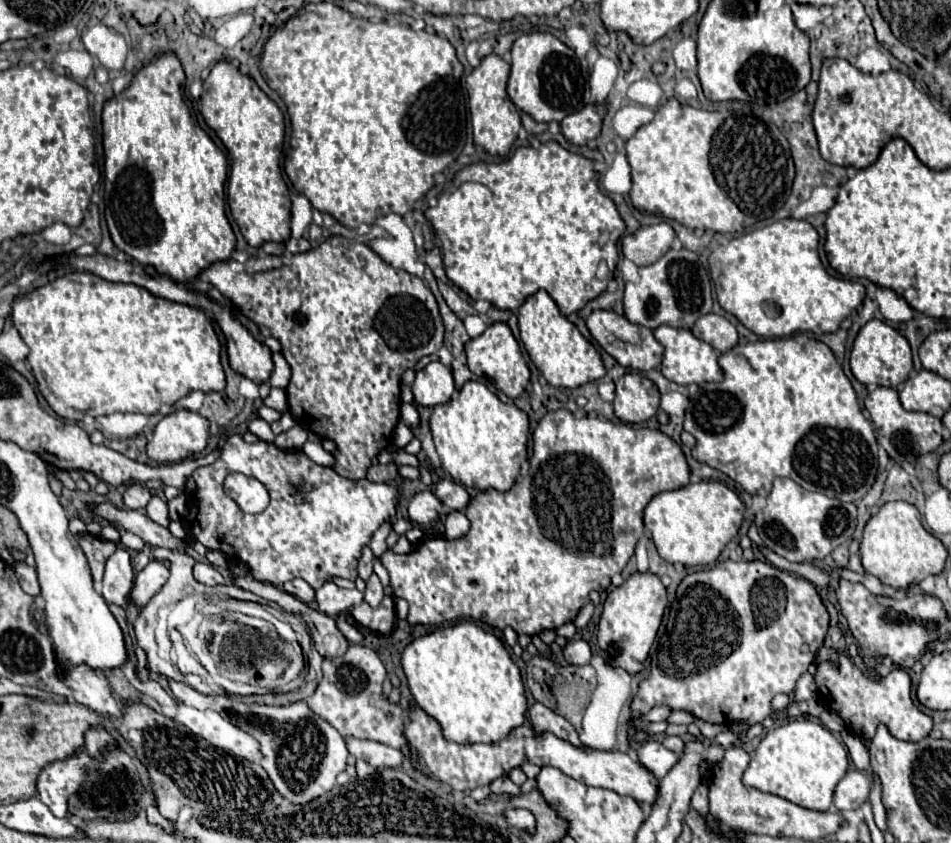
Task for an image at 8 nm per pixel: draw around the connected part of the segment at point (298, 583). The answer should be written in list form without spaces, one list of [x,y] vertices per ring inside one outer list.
[[[304,579],[288,581],[288,583],[284,585],[284,589],[286,589],[290,595],[298,597],[300,601],[304,601],[304,603],[314,603],[314,589],[312,589]]]

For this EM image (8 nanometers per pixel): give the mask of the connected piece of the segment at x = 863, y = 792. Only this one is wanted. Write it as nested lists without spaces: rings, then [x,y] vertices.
[[[848,771],[846,777],[836,787],[836,795],[834,795],[836,809],[838,811],[860,809],[868,801],[870,787],[872,787],[872,777],[868,773]]]

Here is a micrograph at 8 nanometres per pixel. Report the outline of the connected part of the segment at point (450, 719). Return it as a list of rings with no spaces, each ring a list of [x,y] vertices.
[[[462,621],[458,625],[438,629],[412,641],[402,653],[402,667],[416,705],[440,723],[442,735],[448,741],[462,745],[500,743],[510,735],[512,729],[520,727],[526,721],[528,703],[518,665],[510,659],[508,651],[496,635],[486,633],[472,621]]]

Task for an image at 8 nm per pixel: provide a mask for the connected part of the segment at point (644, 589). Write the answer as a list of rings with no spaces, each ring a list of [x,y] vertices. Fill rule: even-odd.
[[[634,573],[626,579],[624,585],[614,589],[606,601],[604,611],[598,621],[598,649],[596,653],[604,657],[614,667],[622,667],[630,675],[636,675],[644,669],[650,647],[656,639],[658,627],[662,623],[662,613],[666,609],[666,587],[652,573]]]

